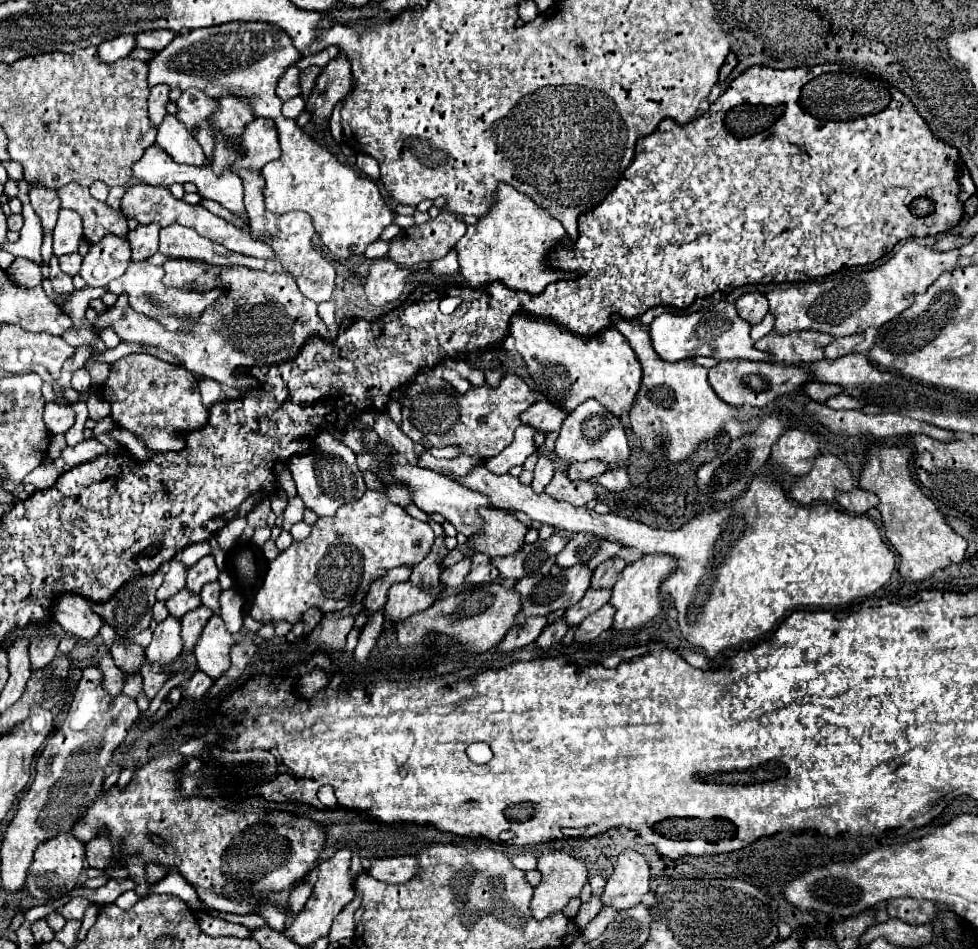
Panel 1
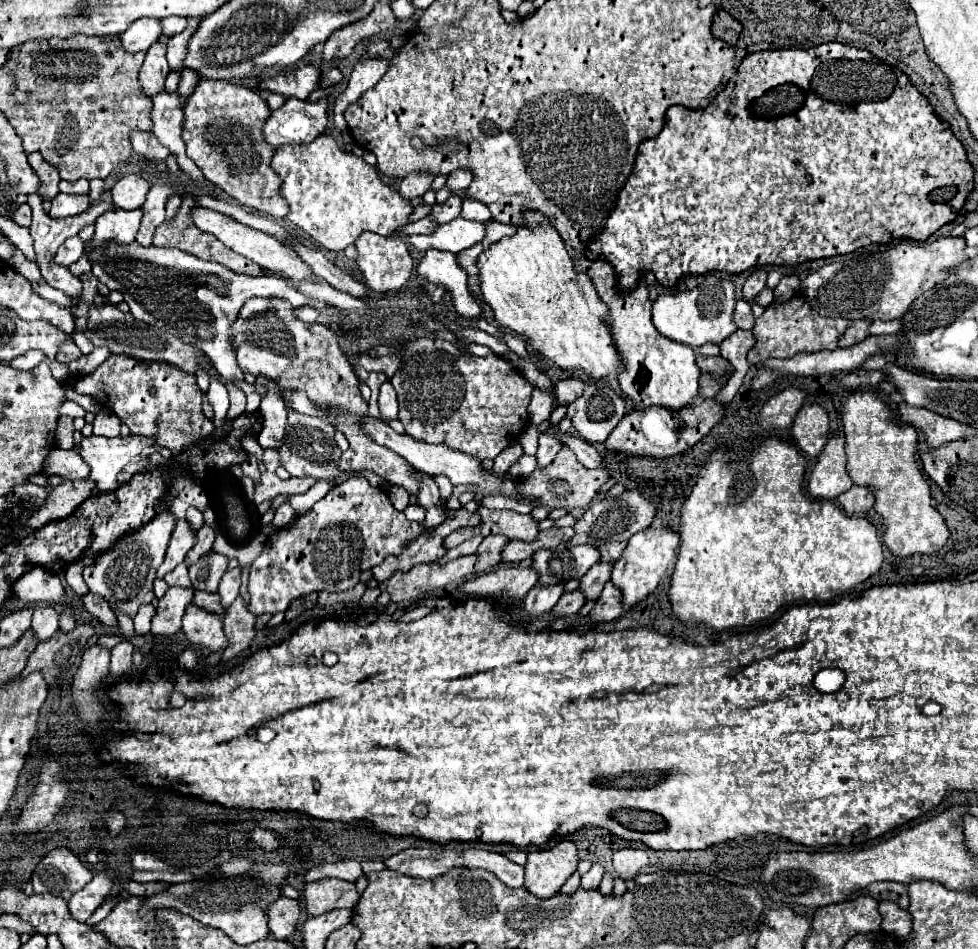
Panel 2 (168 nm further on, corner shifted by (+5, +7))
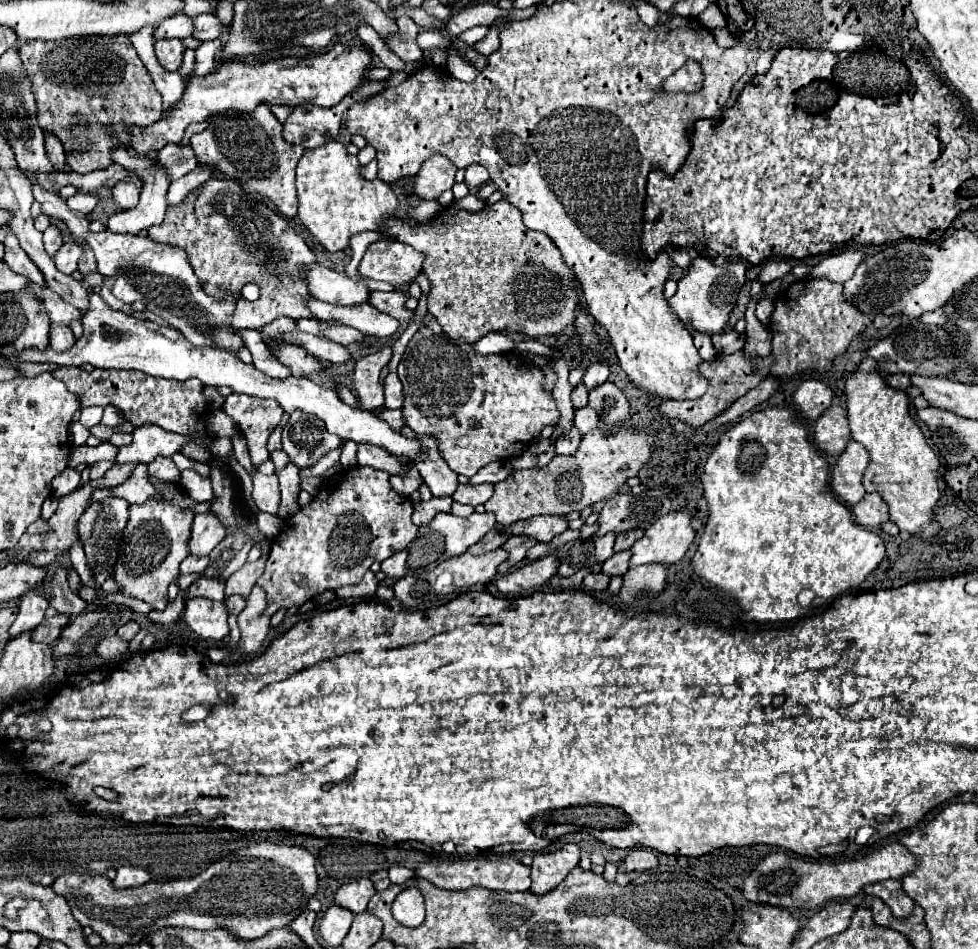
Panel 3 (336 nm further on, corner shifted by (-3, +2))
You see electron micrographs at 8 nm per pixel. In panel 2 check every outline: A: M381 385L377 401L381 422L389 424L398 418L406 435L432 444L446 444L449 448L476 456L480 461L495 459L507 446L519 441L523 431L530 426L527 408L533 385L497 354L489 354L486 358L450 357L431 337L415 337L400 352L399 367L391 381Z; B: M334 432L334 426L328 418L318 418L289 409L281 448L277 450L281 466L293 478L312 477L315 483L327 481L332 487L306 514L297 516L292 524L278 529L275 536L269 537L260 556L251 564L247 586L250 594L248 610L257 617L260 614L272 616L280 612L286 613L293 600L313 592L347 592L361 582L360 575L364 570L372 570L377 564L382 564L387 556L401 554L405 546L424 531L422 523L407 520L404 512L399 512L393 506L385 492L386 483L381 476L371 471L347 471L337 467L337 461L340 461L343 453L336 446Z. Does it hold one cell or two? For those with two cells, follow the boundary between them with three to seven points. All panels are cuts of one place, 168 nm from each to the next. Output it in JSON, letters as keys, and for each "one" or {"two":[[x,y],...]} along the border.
{"A":{"two":[[390,382],[398,404],[398,417]]},"B":{"two":[[332,486],[350,477],[362,476],[372,486],[384,489]]}}

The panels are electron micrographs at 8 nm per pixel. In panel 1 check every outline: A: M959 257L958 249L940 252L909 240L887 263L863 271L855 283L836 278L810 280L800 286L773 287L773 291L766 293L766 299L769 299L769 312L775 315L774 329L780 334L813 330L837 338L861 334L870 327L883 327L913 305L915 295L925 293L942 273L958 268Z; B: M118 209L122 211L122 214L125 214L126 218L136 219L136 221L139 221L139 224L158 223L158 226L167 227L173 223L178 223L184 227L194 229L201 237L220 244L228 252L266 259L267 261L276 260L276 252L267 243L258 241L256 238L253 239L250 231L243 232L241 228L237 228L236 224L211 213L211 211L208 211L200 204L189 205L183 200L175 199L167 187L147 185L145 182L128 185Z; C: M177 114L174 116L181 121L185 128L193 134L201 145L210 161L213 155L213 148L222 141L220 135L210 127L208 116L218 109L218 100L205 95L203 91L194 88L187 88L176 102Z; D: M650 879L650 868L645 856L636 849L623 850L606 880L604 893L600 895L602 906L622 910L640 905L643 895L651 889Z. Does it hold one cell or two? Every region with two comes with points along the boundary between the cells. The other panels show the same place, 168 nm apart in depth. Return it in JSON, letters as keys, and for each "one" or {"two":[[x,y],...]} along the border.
{"A":"one","B":"one","C":"one","D":"one"}

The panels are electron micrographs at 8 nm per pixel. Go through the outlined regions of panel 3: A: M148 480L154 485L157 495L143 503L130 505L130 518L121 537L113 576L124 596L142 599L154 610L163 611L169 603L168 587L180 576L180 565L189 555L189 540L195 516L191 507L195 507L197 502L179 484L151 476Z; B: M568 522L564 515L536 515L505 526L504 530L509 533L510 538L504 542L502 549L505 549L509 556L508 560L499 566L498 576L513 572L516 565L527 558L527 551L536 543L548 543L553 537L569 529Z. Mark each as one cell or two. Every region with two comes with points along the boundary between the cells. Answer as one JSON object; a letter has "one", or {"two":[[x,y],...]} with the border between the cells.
{"A":"one","B":{"two":[[510,536],[512,534],[523,534],[536,538],[539,541]]}}

